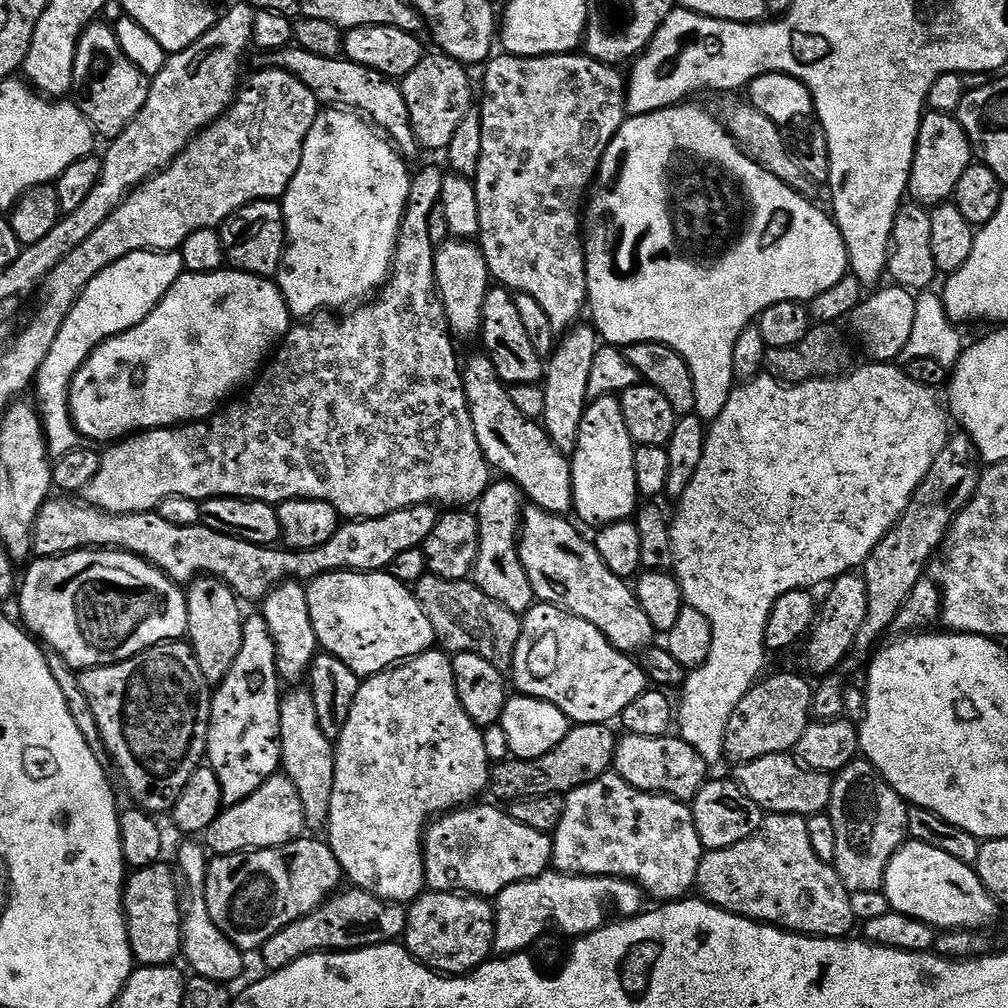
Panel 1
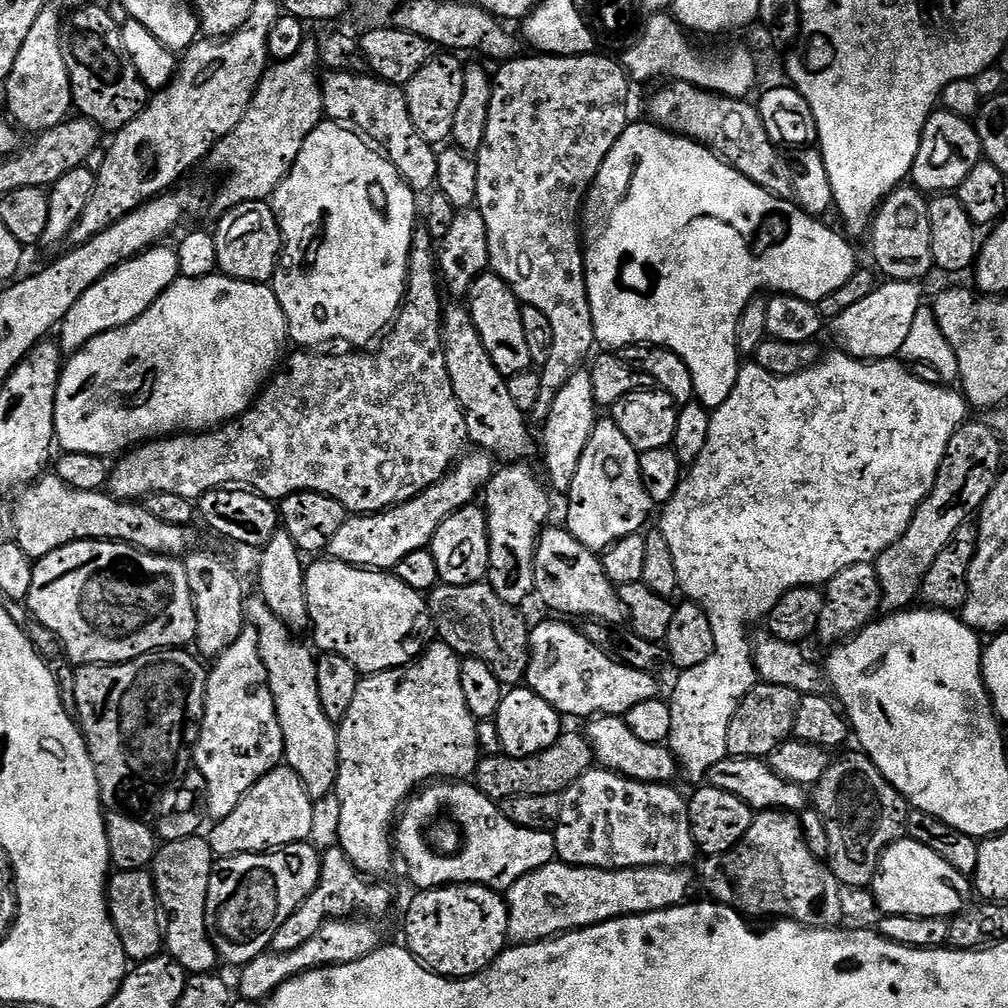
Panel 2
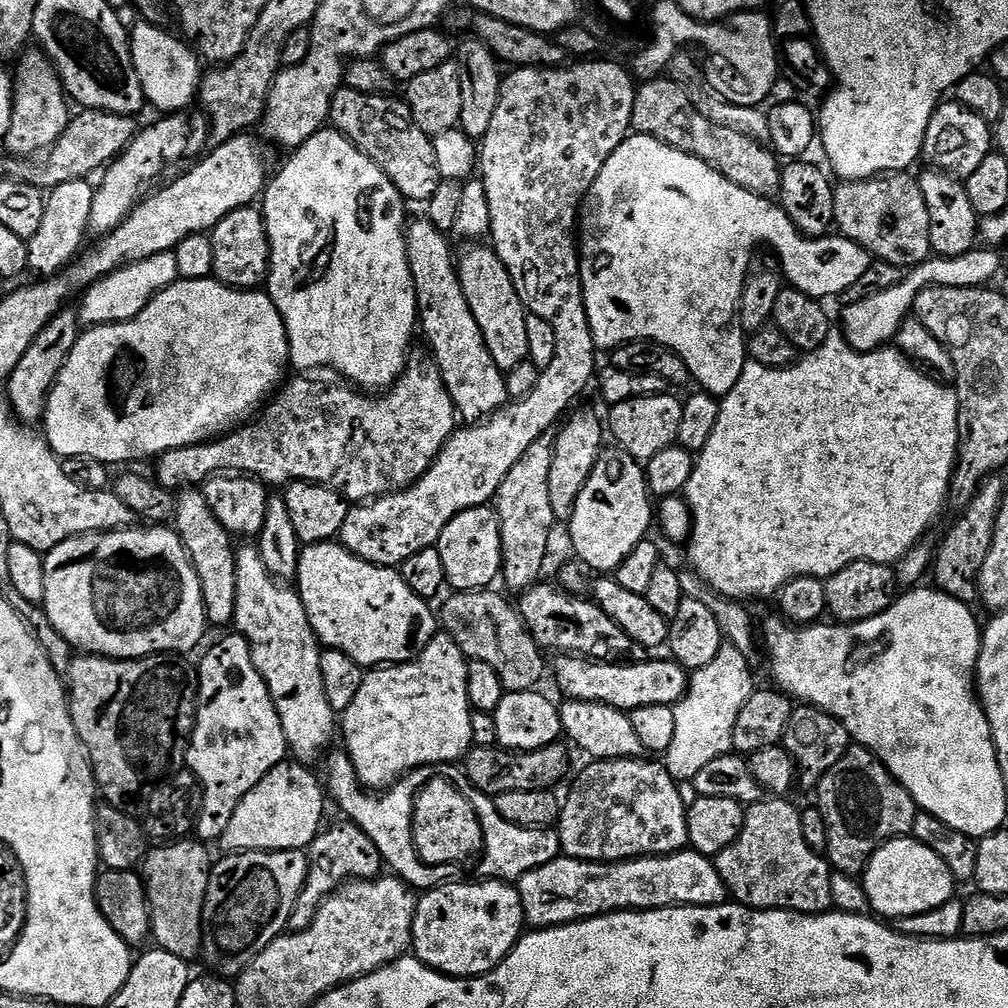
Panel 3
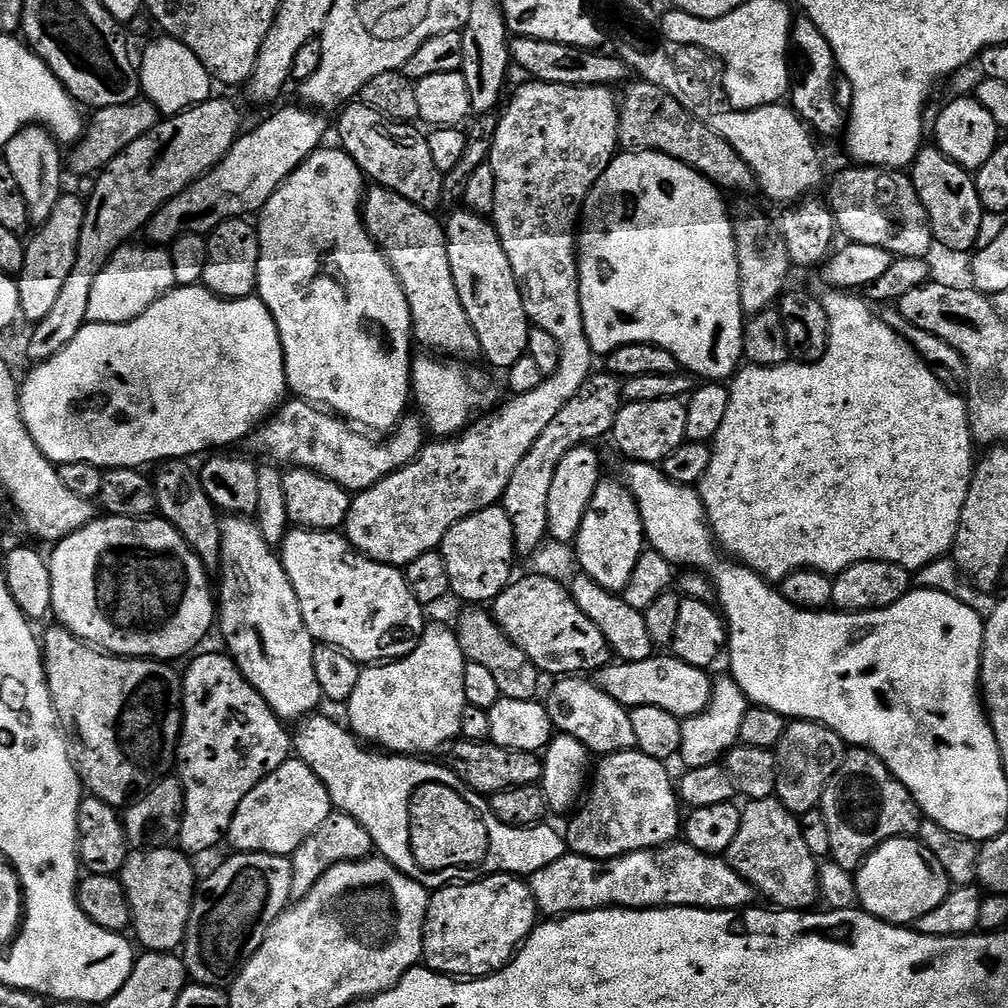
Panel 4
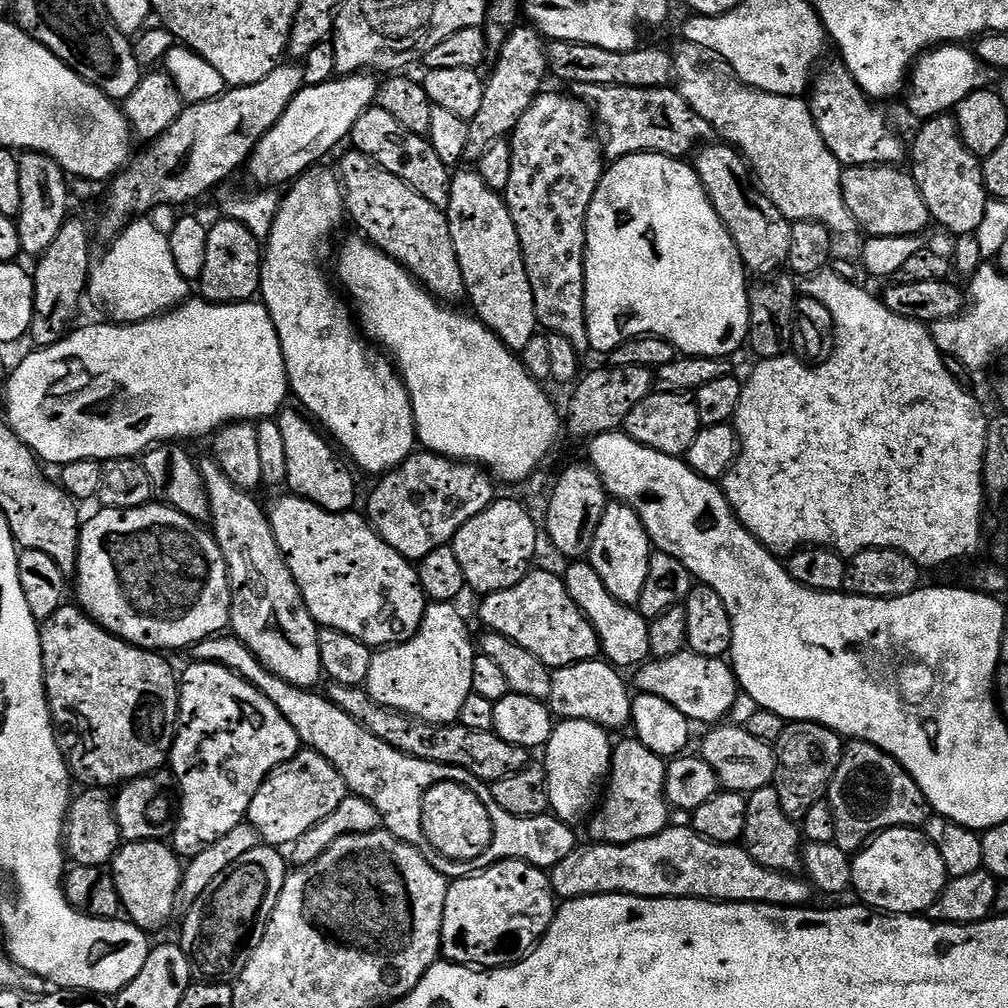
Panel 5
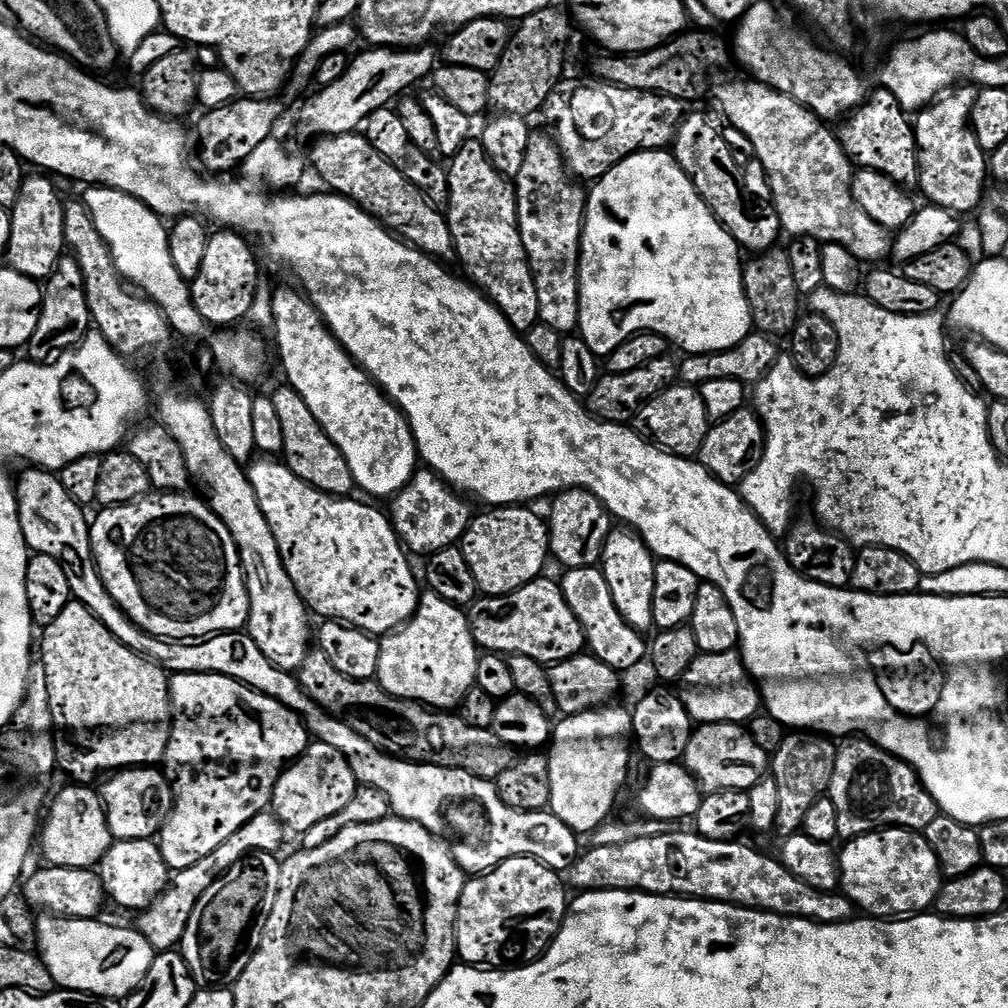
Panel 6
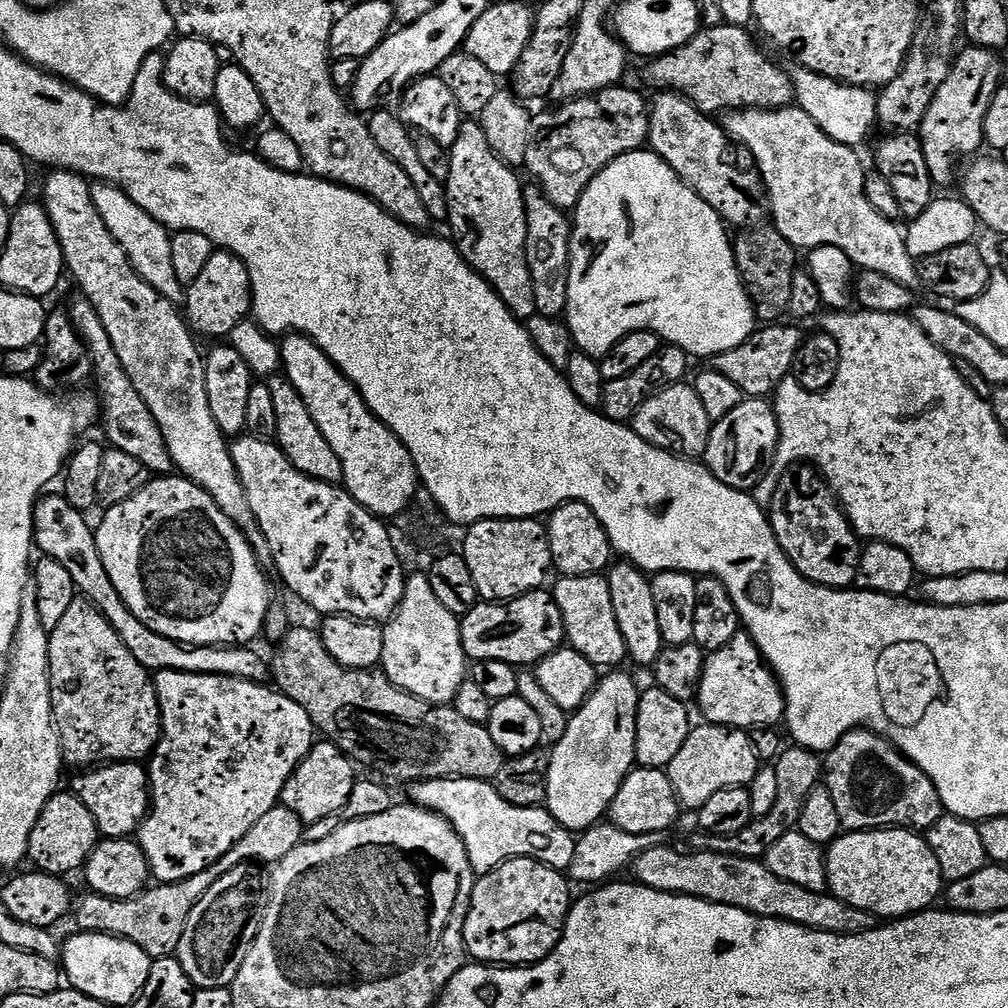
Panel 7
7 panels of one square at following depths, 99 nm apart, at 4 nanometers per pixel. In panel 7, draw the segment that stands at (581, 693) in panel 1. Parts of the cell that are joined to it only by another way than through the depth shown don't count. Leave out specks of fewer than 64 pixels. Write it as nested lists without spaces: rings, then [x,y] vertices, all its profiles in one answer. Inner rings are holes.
[[[744,630],[737,632],[730,642],[726,642],[726,646],[705,659],[694,700],[700,703],[700,712],[707,723],[720,724],[724,728],[772,728],[784,719],[784,692],[780,681]]]

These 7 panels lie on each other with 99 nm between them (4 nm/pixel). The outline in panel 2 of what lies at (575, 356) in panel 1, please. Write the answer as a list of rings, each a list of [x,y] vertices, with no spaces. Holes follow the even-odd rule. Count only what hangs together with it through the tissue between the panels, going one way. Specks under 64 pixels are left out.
[[[581,370],[568,379],[566,386],[556,396],[547,419],[542,422],[544,468],[548,471],[546,480],[553,493],[567,493],[569,486],[574,482],[574,474],[578,474],[578,462],[582,462],[582,450],[586,450],[586,442],[590,442],[590,434],[597,419],[598,407],[595,402],[592,374],[591,371]]]

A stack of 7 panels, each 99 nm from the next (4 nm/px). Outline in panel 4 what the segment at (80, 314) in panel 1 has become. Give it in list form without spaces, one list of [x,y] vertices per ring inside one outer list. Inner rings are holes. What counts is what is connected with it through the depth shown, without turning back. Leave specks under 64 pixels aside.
[[[160,246],[148,248],[119,248],[112,260],[98,274],[94,286],[90,286],[90,306],[88,319],[94,324],[125,324],[138,318],[154,302],[158,302],[167,292],[177,287],[174,278],[174,262],[171,251]]]

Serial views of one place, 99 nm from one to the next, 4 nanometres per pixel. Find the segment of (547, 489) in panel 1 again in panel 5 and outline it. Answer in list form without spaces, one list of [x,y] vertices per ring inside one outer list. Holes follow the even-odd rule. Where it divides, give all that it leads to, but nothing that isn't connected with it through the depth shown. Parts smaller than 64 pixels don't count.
[[[348,150],[341,158],[338,175],[344,186],[347,215],[375,248],[381,248],[389,258],[397,260],[412,279],[419,280],[437,300],[456,302],[452,300],[465,299],[462,266],[458,266],[458,254],[454,254],[445,209],[426,202],[411,184],[355,150]]]

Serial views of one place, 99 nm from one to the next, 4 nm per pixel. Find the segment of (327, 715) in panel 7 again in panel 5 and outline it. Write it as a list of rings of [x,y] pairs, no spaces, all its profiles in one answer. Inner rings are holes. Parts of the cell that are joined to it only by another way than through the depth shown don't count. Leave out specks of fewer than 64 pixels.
[[[332,684],[329,689],[326,692],[328,699],[333,700],[343,712],[350,714],[354,722],[358,722],[367,732],[382,738],[382,742],[394,746],[408,756],[426,762],[449,764],[461,768],[469,777],[477,776],[480,780],[488,780],[487,782],[512,776],[530,763],[529,749],[506,742],[495,731],[470,730],[459,722],[426,724],[423,720],[416,720],[413,716],[406,716],[403,712],[396,712],[393,708],[374,702],[363,687],[347,688],[344,684]]]

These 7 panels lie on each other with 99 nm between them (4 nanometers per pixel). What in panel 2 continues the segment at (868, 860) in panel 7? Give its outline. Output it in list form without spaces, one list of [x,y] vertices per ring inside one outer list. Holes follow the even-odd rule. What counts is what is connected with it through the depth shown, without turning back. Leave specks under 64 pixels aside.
[[[907,838],[897,840],[884,851],[870,887],[884,916],[951,918],[963,912],[974,896],[974,884],[969,877],[954,870],[946,858],[938,858],[938,854],[922,846],[922,842]]]

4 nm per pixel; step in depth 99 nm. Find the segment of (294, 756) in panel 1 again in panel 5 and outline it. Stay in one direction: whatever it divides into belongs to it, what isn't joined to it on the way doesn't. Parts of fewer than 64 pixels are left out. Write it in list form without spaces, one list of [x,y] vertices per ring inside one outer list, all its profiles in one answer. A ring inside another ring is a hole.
[[[201,459],[199,466],[210,494],[210,528],[226,558],[232,583],[231,631],[275,676],[299,688],[315,689],[322,680],[320,628],[280,552],[268,512],[260,509],[253,493],[234,486],[215,459],[207,459]]]

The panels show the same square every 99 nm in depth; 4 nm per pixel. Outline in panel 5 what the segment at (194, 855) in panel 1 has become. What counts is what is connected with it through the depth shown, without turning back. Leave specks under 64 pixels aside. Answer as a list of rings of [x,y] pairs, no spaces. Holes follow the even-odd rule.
[[[134,840],[125,843],[112,859],[110,871],[118,886],[121,909],[127,919],[145,934],[164,928],[176,912],[180,900],[180,884],[184,881],[185,865],[175,848],[163,840]]]

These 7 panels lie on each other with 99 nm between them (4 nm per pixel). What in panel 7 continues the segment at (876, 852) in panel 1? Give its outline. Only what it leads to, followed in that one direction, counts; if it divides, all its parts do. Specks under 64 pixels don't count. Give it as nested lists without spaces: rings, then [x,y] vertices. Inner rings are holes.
[[[867,730],[847,732],[827,753],[826,787],[830,790],[830,798],[834,798],[841,829],[848,832],[867,832],[877,828],[927,830],[946,812],[938,790],[928,775],[913,760],[907,760],[889,740]]]

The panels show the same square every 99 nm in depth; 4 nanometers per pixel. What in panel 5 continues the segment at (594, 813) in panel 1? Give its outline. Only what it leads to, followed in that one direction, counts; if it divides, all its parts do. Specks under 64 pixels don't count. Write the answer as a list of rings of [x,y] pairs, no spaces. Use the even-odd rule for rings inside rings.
[[[629,738],[612,750],[612,771],[606,777],[606,791],[595,809],[596,817],[588,824],[588,832],[598,844],[629,844],[657,836],[669,827],[670,805],[664,797],[666,786],[665,757],[651,752],[641,740]]]

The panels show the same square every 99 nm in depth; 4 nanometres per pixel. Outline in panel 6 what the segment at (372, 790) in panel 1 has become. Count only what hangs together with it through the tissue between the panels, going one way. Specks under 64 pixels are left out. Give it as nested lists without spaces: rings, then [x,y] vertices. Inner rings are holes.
[[[425,591],[411,620],[380,640],[375,681],[400,700],[412,700],[432,710],[456,710],[466,694],[476,687],[480,658],[465,609]]]

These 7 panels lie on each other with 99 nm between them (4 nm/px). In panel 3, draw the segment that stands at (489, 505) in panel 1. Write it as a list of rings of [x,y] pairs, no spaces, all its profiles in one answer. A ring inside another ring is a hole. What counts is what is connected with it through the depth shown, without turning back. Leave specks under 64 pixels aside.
[[[552,434],[539,436],[496,491],[494,507],[500,516],[502,530],[502,580],[516,594],[523,594],[541,579],[540,571],[544,568],[548,543],[552,540],[552,524],[557,523],[554,510],[550,510],[550,462],[555,441]]]

